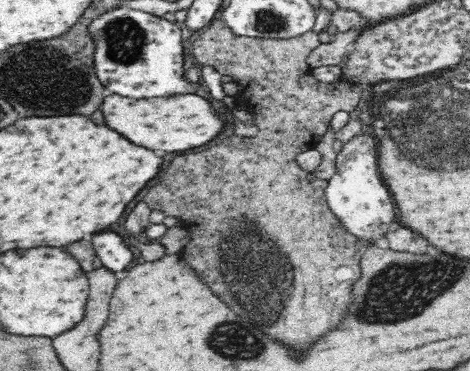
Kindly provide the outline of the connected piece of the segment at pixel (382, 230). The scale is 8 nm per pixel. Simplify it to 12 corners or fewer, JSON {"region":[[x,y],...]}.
{"region":[[357,132],[336,154],[330,209],[349,234],[379,239],[395,204],[380,139]]}

